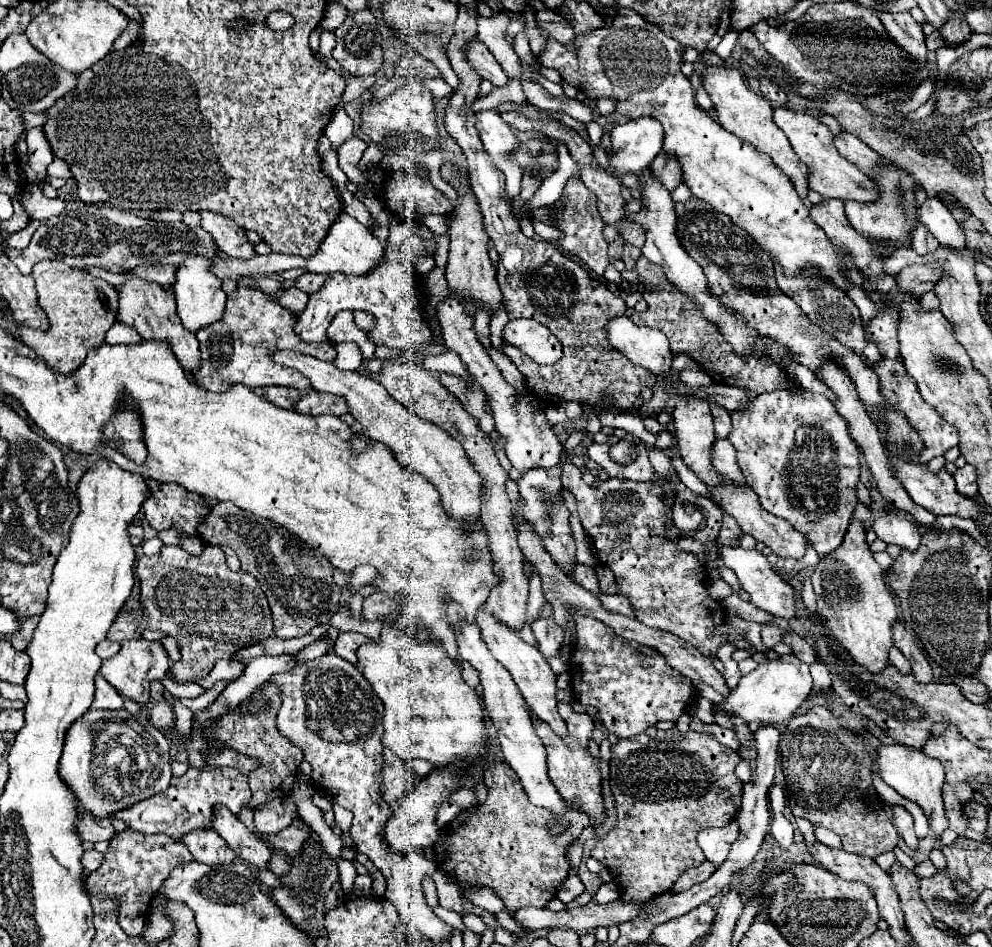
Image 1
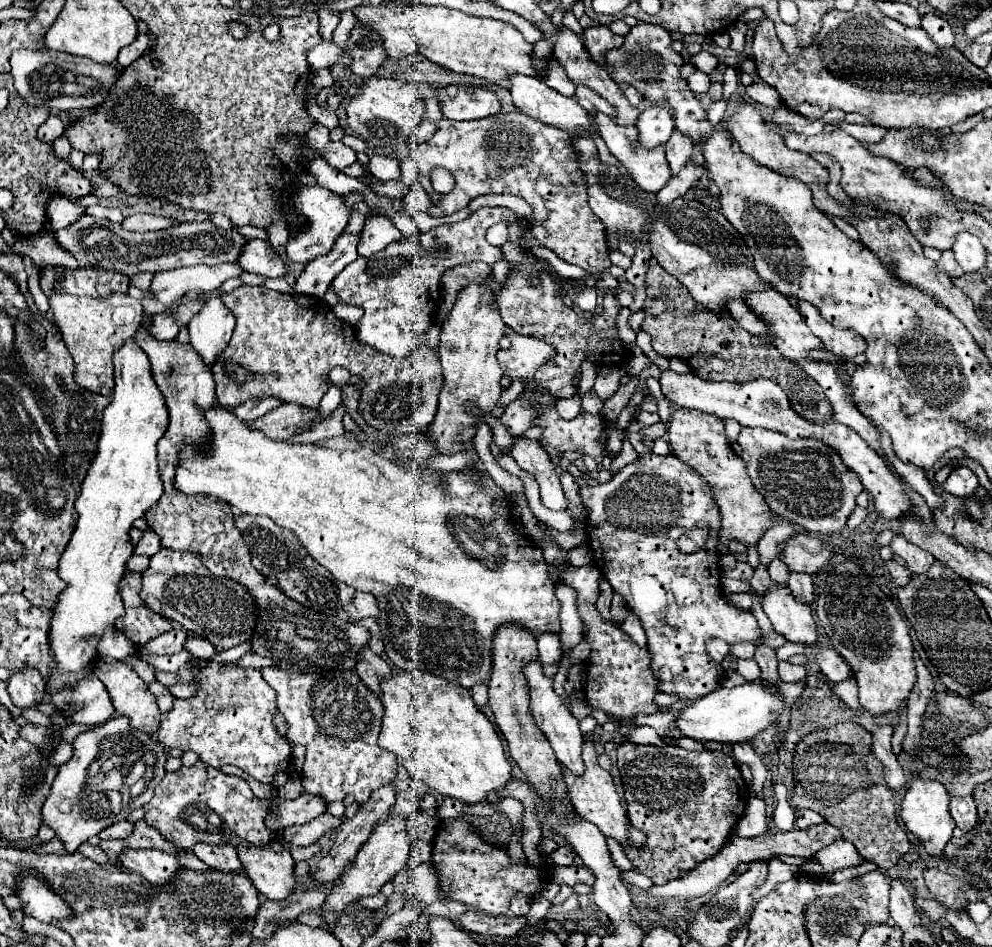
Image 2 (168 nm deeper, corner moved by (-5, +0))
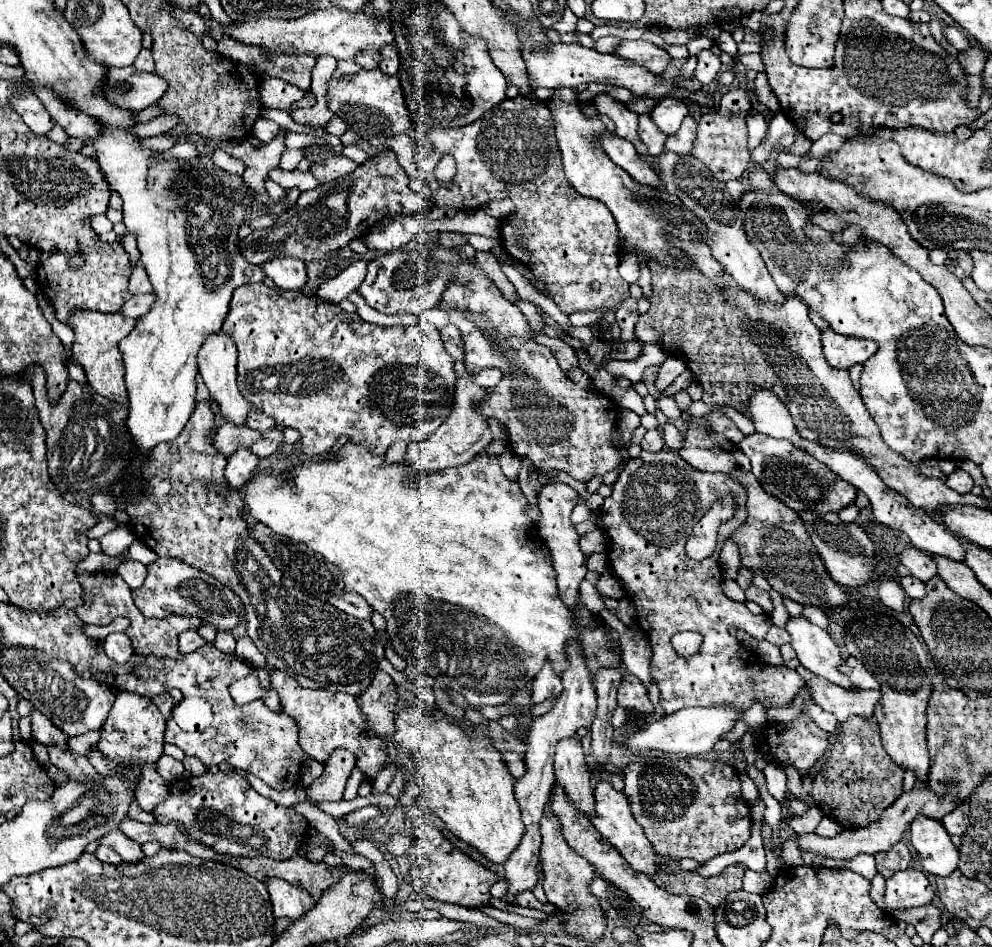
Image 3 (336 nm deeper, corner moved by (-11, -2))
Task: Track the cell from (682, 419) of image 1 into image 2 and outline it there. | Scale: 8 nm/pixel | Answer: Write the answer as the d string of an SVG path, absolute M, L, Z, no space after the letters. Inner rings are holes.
M676 409L672 419L668 421L668 443L672 447L672 453L694 471L702 473L702 477L710 485L722 513L720 541L728 545L730 539L738 539L746 545L756 545L758 539L772 527L772 511L768 509L764 497L754 489L746 473L746 463L740 457L734 457L730 441L724 433L724 421L710 413Z

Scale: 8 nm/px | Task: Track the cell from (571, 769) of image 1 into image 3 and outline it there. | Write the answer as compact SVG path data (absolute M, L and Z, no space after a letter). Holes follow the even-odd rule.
M600 781L598 789L596 789L596 817L590 819L592 825L596 827L596 831L612 845L616 847L616 851L628 861L628 865L634 871L640 871L644 875L648 875L652 881L656 881L658 887L666 889L672 895L690 895L690 897L700 897L704 901L708 901L712 907L718 907L730 893L742 889L742 877L746 871L746 865L742 863L734 863L728 865L720 875L716 877L702 877L696 871L682 871L678 867L676 859L668 859L666 855L658 855L652 847L652 843L646 839L644 829L634 821L630 805L624 797L624 793L616 791L608 781Z

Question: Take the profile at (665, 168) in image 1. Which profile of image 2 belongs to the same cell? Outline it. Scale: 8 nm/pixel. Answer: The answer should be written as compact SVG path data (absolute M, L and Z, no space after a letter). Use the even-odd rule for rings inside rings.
M680 131L672 133L664 149L666 149L666 159L668 159L672 173L680 173L694 153L694 145L690 143L690 137L682 135Z

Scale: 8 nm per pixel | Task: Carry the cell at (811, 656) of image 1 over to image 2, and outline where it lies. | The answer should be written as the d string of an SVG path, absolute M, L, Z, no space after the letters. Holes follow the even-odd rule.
M826 649L826 651L818 653L814 661L816 661L816 665L820 667L820 671L822 671L830 681L834 681L834 683L840 683L840 681L848 679L850 673L852 673L850 665L848 665L836 651L832 651L832 649Z

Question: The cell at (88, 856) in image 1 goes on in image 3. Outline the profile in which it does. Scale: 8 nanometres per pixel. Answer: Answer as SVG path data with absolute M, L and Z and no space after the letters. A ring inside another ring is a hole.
M98 847L96 849L96 853L94 853L102 863L114 863L114 865L118 865L118 863L122 863L122 859L120 859L120 855L116 853L116 851L112 851L112 849L108 849L108 847Z

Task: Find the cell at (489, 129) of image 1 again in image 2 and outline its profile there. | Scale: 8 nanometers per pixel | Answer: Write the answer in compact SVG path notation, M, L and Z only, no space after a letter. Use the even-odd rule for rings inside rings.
M444 89L438 91L442 115L456 121L474 121L500 113L500 101L488 89L460 89L456 97L448 97Z

